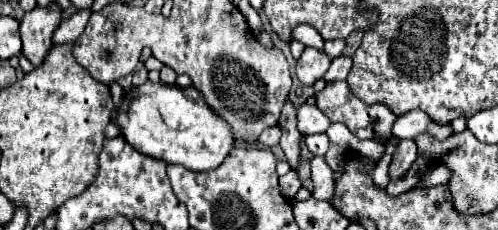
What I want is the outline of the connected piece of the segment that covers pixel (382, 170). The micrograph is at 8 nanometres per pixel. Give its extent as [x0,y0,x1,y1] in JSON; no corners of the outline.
[372,139,396,189]

